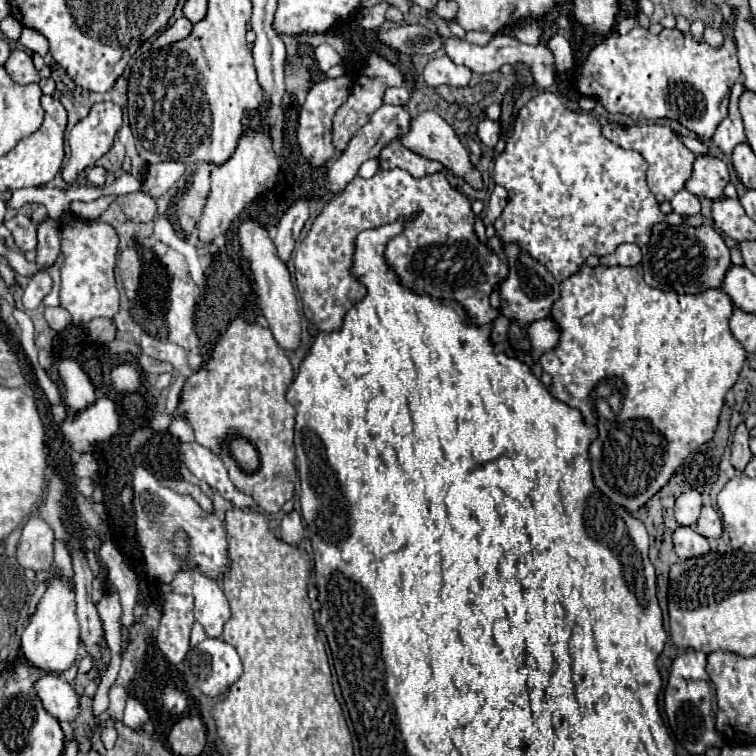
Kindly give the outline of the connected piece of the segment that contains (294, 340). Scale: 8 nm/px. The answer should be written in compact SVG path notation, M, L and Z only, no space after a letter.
M244 221L238 229L240 245L242 245L242 255L250 261L252 273L256 277L256 293L258 293L258 305L262 309L262 315L266 317L270 331L278 345L288 351L296 351L300 347L300 335L302 335L302 323L300 323L300 311L298 311L298 301L296 293L290 281L290 273L286 265L278 259L276 247L272 245L268 231L262 229L256 221Z

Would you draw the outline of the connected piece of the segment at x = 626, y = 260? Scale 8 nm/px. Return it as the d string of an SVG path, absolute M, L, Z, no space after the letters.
M622 243L612 255L606 255L600 259L602 265L606 267L636 267L640 263L642 255L640 255L640 249L638 245L632 245L632 243Z

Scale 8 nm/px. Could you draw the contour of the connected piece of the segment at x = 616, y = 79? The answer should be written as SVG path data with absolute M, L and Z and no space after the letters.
M638 25L638 27L634 27L630 33L626 33L626 35L620 35L618 31L610 31L600 43L596 43L596 45L590 49L588 57L586 57L580 65L574 65L574 67L572 67L570 75L572 75L574 89L576 89L582 97L592 97L592 99L596 99L608 113L622 113L622 115L628 115L628 117L634 119L634 121L644 121L644 119L646 119L646 121L672 119L672 121L678 121L680 125L684 125L686 129L694 131L694 133L706 143L706 141L712 139L712 135L714 135L718 123L728 115L728 97L730 97L732 85L740 79L740 67L738 67L738 57L736 57L736 43L734 43L734 39L732 39L730 35L726 35L724 45L712 47L712 45L708 45L706 41L696 41L692 33L682 33L682 31L676 29L676 27L674 27L674 29L662 29L658 35L652 35L646 27L640 27L640 25Z

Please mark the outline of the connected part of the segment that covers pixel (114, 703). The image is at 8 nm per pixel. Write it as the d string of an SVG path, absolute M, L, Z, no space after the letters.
M112 687L110 689L110 707L108 707L108 711L110 711L112 719L122 719L126 699L128 699L126 689L122 689L122 687Z

